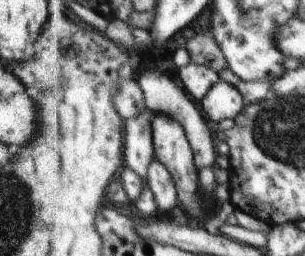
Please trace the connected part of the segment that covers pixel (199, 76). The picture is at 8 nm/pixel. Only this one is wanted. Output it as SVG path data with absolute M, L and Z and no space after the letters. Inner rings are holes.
M189 62L178 70L178 81L191 98L200 102L222 80L216 70Z

